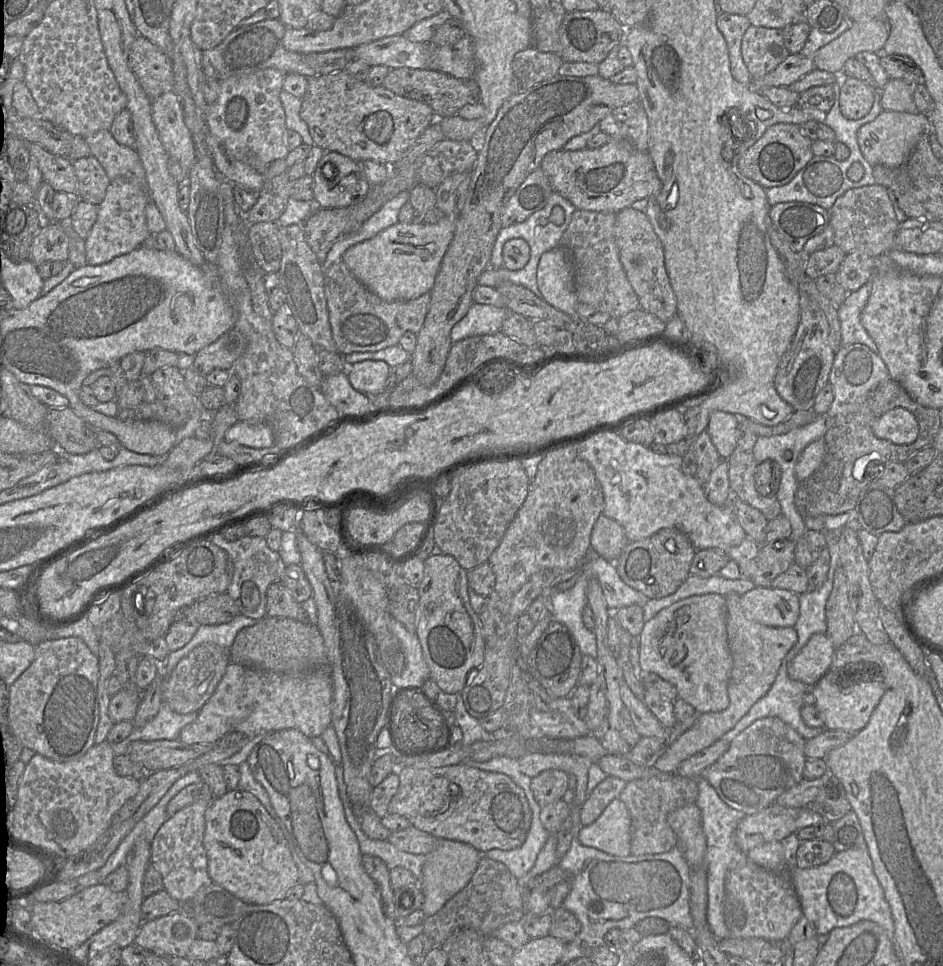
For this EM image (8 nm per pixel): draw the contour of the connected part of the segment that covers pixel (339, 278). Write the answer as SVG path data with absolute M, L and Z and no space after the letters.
M343 261L324 272L324 290L329 322L337 351L342 356L376 352L396 346L407 332L418 334L429 311L431 293L403 302L386 302L368 290L350 272Z

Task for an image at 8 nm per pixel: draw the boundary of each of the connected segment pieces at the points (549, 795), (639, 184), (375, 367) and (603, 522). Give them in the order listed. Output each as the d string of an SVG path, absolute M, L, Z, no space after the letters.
M557 769L541 772L531 780L531 791L541 808L562 799L568 790L569 775Z
M612 138L607 144L596 149L577 151L558 150L547 153L540 169L549 178L554 192L569 200L577 210L589 210L602 213L618 213L641 199L656 196L662 187L654 163L647 151L636 150L629 142Z
M364 361L351 367L344 365L343 372L356 391L367 397L375 397L385 389L391 368L383 361Z
M603 513L598 517L591 533L591 552L615 563L628 542L623 527L617 521Z

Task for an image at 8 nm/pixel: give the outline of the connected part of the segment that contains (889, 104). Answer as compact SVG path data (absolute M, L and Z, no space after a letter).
M889 78L881 88L881 107L885 111L899 111L911 114L918 113L913 101L913 85L902 79Z

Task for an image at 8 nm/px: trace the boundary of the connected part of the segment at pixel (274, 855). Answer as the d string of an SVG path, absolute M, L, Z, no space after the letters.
M238 788L215 798L206 811L205 823L203 845L207 856L208 875L213 883L247 904L269 904L275 900L283 900L288 891L298 883L299 873L292 859L292 846L285 833L250 792Z

